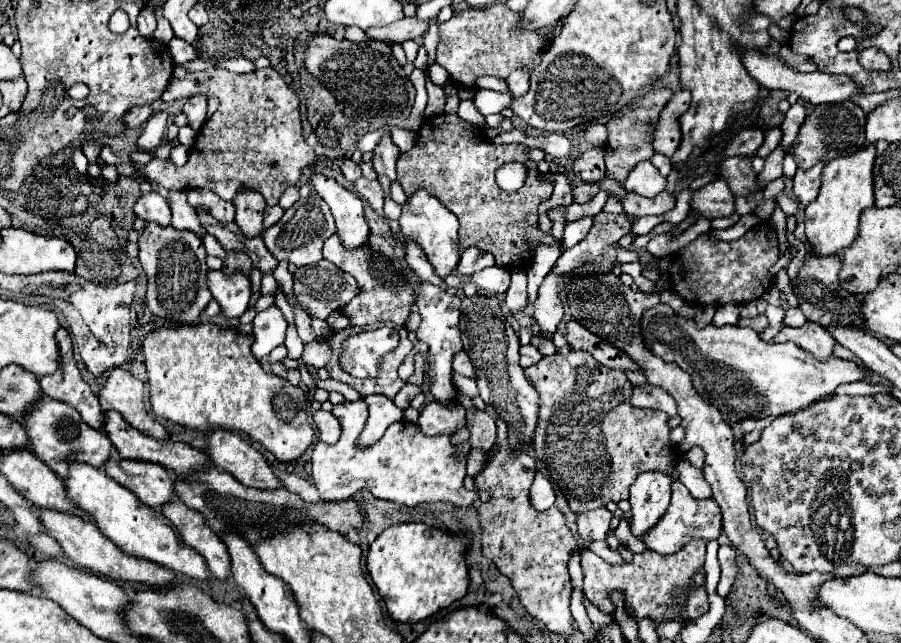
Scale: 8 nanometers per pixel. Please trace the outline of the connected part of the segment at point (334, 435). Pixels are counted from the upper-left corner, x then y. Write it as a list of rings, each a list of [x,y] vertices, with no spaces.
[[[323,409],[315,411],[313,413],[313,421],[319,429],[319,441],[323,443],[337,443],[339,441],[339,435],[341,435],[341,425],[337,421],[337,417],[333,413],[327,413]]]

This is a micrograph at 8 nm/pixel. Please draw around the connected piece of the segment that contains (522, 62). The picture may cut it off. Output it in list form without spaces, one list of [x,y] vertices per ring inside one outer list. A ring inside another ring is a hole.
[[[495,3],[483,9],[465,9],[457,11],[449,21],[439,23],[439,45],[437,45],[437,63],[447,69],[455,85],[475,87],[475,77],[493,75],[507,79],[511,71],[519,67],[535,69],[539,53],[543,53],[551,39],[547,31],[517,31],[511,35],[511,27],[519,23],[519,13],[513,13],[505,3]]]

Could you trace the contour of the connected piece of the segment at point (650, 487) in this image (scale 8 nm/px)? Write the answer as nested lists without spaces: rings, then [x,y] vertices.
[[[659,471],[639,473],[639,477],[629,487],[629,503],[631,503],[631,533],[641,537],[647,533],[667,511],[671,497],[671,475]]]

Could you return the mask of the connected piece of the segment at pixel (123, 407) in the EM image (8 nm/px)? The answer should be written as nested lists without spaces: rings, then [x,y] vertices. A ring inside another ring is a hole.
[[[113,369],[107,383],[101,387],[99,397],[109,403],[111,409],[119,411],[127,423],[139,429],[143,435],[153,439],[165,439],[167,431],[161,423],[151,419],[143,405],[143,383],[135,379],[129,371]]]

